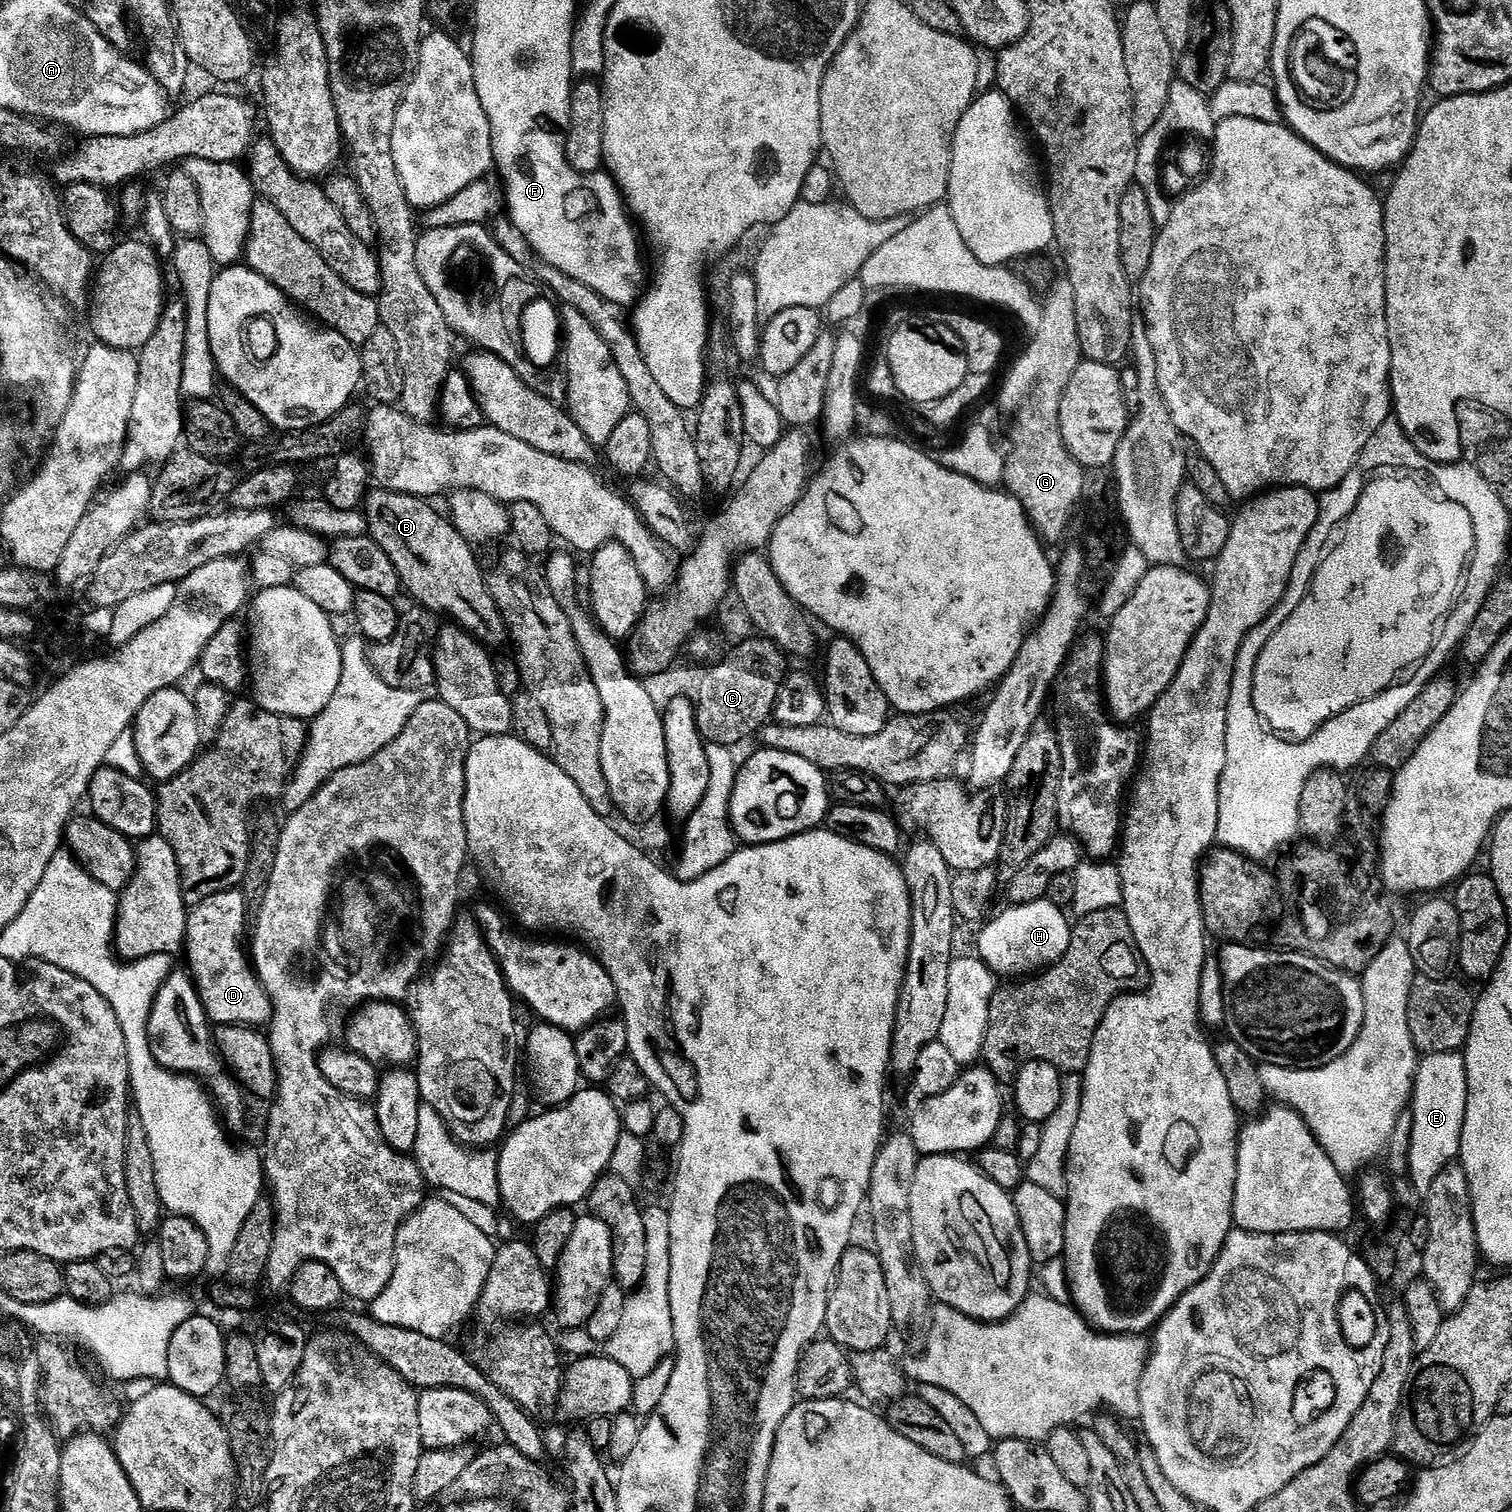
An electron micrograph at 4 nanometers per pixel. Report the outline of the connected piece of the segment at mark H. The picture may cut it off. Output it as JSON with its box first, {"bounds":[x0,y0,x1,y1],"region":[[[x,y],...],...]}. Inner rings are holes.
{"bounds":[976,898,1073,978],"region":[[[1048,898],[1031,900],[1029,904],[1012,904],[1005,912],[1000,912],[980,932],[976,944],[980,947],[978,956],[995,973],[997,977],[1012,976],[1008,978],[1024,978],[1029,974],[1039,973],[1041,970],[1057,964],[1066,954],[1072,941],[1073,925],[1068,924],[1064,912],[1056,904],[1051,904]]]}

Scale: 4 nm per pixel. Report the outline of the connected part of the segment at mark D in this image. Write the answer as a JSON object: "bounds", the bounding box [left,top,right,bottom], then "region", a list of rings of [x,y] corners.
{"bounds":[186,900,272,1026],"region":[[[203,900],[188,912],[188,930],[186,953],[192,963],[199,991],[202,993],[207,1014],[220,1026],[264,1026],[272,1017],[272,1002],[268,996],[260,996],[262,988],[256,988],[256,982],[248,980],[250,968],[244,972],[240,968],[240,955],[245,953],[242,948],[236,952],[236,916],[232,912],[220,912],[216,904],[205,904]]]}

